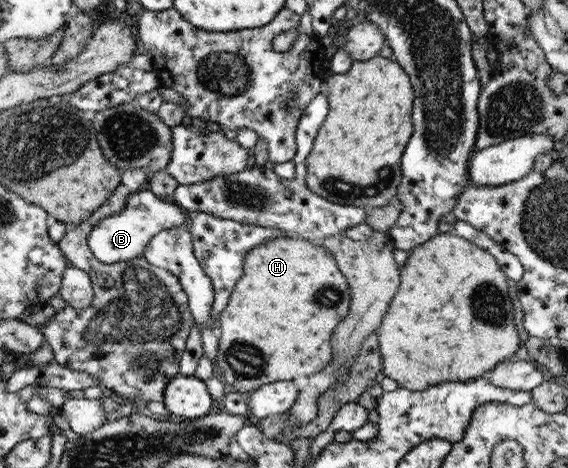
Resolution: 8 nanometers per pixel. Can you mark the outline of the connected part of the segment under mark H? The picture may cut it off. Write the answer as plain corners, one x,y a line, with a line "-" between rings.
300,236
271,239
267,243
263,243
263,245
257,245
257,247
246,253
243,261
243,275
239,277
236,287
237,293
233,293
233,301
229,301
229,309
225,309
225,317
223,315
219,317
221,319
221,337
218,337
216,365
221,369
223,377
225,377
224,382
228,390
248,395
266,383
291,381
298,377
309,377
309,375
324,371
330,366
334,359
334,348
331,346
331,337
333,337
333,331
336,331
335,327
349,313
351,291
347,285
347,278
345,278
345,275
343,275
343,272
341,272
337,265
335,256
327,248
316,246

